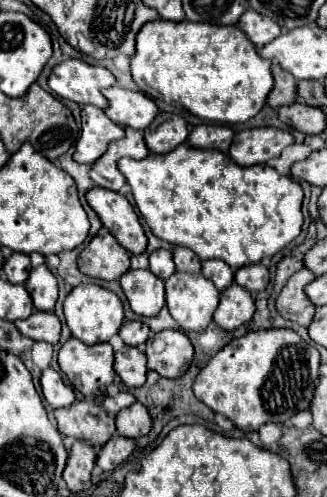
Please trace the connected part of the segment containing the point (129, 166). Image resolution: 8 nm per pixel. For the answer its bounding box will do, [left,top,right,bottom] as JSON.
[118,143,304,271]

